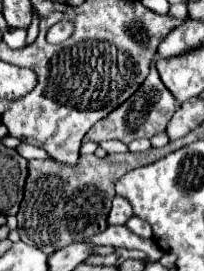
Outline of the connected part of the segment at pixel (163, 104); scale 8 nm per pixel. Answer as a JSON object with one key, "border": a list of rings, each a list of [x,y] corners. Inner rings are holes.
{"border":[[[158,54],[152,62],[152,70],[146,78],[146,84],[142,84],[138,88],[136,94],[132,94],[118,110],[110,112],[106,118],[98,120],[96,126],[92,126],[86,136],[84,136],[84,142],[92,140],[92,142],[104,142],[104,140],[120,140],[124,144],[130,144],[132,140],[136,138],[152,138],[160,132],[166,130],[166,124],[170,122],[170,118],[174,116],[174,112],[180,108],[180,102],[166,90],[166,86],[162,86],[162,80],[158,78],[158,70],[156,70],[156,60],[158,60]]]}

